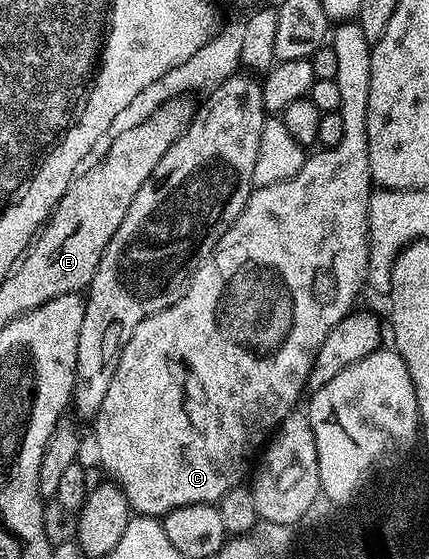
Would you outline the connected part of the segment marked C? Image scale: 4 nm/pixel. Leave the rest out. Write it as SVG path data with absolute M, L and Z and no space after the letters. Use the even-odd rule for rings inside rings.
M339 22L334 25L333 31L329 36L329 47L333 50L333 54L337 54L337 74L335 81L337 82L337 91L341 94L341 106L338 112L341 114L341 122L345 126L345 134L341 134L341 142L337 142L337 146L332 148L320 147L319 152L315 152L304 159L301 170L297 170L297 174L293 174L293 178L282 180L276 184L270 184L264 188L255 188L251 196L247 199L247 205L243 208L242 214L235 219L235 223L221 237L219 244L215 247L215 251L211 253L211 257L195 272L195 276L191 279L191 285L185 290L185 294L181 298L177 298L177 302L173 302L173 306L169 306L165 310L161 310L152 316L146 316L144 320L137 326L137 330L133 330L133 334L129 338L129 342L123 347L121 358L117 362L117 370L113 374L113 382L109 382L109 391L105 394L105 402L101 402L101 406L97 410L97 414L93 417L95 424L95 448L99 451L98 463L101 465L102 471L119 487L125 494L125 498L129 502L132 513L140 516L154 516L162 518L167 513L177 510L181 506L189 506L190 504L215 504L219 501L226 492L240 487L243 475L252 467L253 461L256 459L257 453L264 447L265 441L275 432L285 417L294 411L299 404L299 395L305 392L307 388L307 379L309 378L309 370L313 370L313 362L317 358L317 354L321 350L321 346L325 342L325 338L329 338L329 334L333 330L333 326L337 326L337 322L341 322L341 318L345 318L348 312L356 307L355 299L359 296L359 291L364 291L365 281L367 278L367 263L369 262L369 242L367 241L367 207L371 201L373 191L373 181L371 171L369 170L369 140L367 138L367 110L369 108L369 82L371 81L371 50L373 45L365 40L364 31L356 22Z

